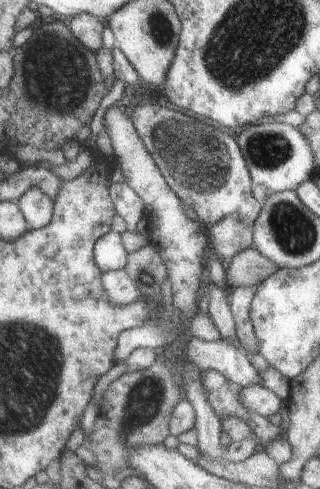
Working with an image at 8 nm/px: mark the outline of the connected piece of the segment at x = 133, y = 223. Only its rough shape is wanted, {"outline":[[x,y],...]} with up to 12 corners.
{"outline":[[111,184],[113,204],[129,232],[139,230],[147,204],[129,184]]}

